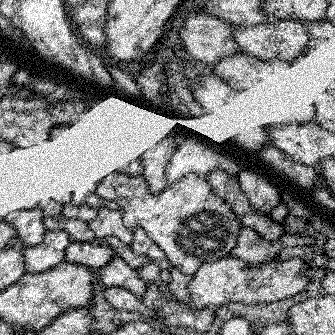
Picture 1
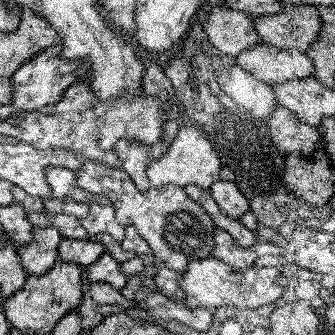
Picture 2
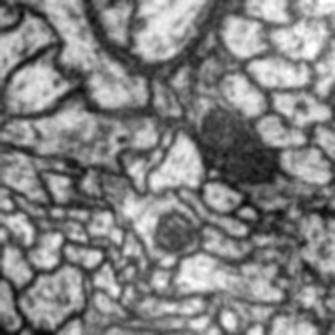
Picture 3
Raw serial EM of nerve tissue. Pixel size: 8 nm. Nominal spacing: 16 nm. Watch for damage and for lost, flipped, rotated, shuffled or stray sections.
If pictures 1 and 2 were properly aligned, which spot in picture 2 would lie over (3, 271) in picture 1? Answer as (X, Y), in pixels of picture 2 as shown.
(5, 275)

